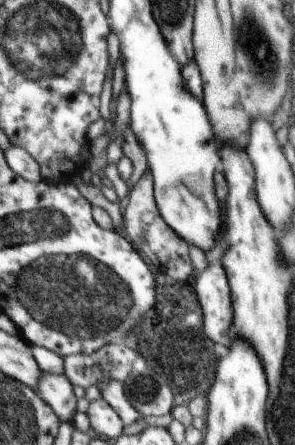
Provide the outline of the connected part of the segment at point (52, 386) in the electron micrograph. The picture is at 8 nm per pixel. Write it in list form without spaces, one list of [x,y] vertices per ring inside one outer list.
[[[43,373],[37,390],[38,395],[57,412],[58,419],[68,423],[72,421],[77,399],[66,376]]]

